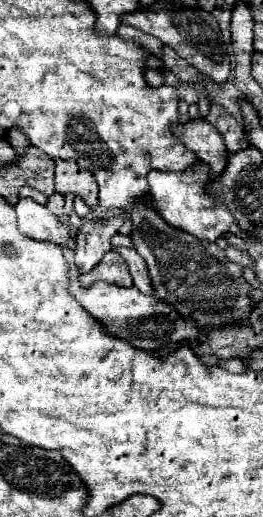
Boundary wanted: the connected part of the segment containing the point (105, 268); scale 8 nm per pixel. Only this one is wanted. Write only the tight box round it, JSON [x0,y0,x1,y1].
[80,250,132,286]

